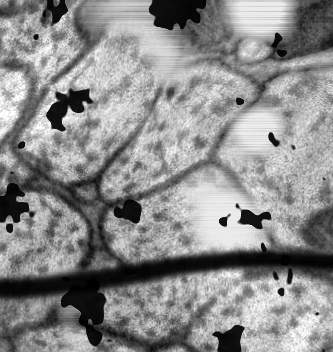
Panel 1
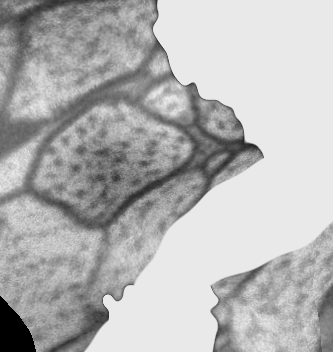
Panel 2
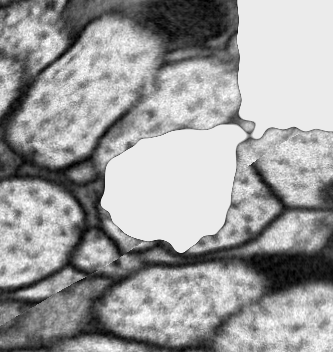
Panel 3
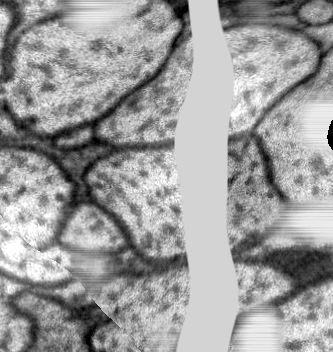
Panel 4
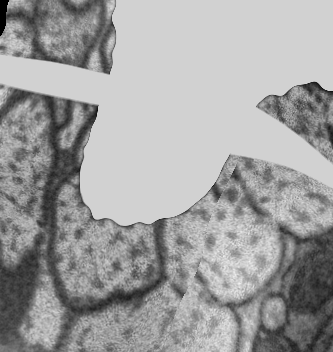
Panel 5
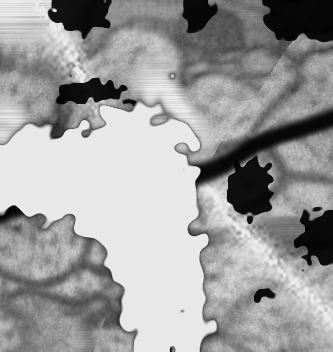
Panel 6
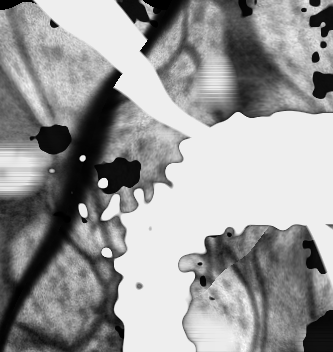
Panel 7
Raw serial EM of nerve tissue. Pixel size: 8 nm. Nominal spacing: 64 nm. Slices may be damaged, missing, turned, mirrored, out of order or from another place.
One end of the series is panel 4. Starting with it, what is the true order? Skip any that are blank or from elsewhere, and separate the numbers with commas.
4, 6, 5, 2, 3, 1, 7

